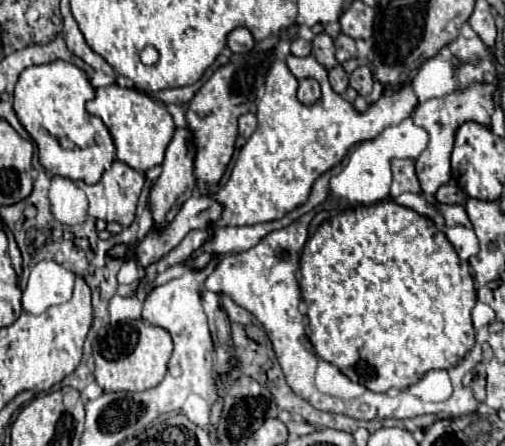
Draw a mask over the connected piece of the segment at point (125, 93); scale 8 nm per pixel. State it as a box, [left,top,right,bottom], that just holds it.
[87,85,175,173]

